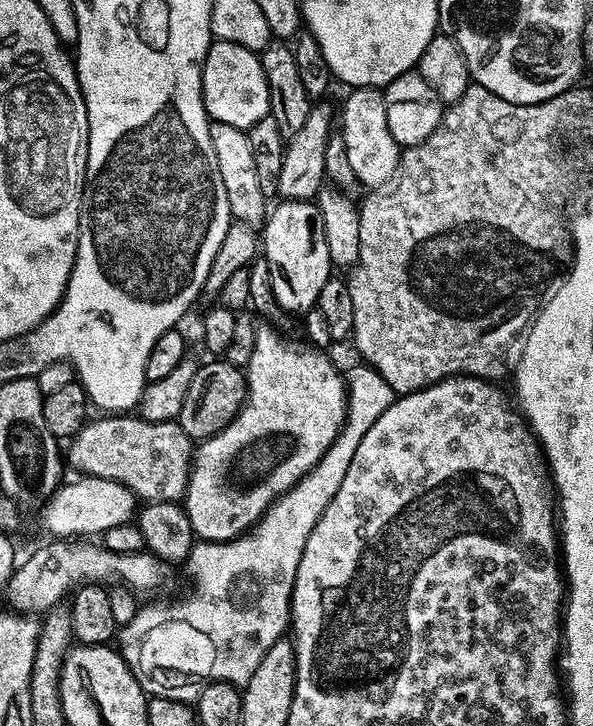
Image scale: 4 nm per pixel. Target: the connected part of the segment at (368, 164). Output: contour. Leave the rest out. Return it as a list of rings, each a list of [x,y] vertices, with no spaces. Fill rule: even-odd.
[[[352,88],[348,96],[348,121],[342,135],[346,146],[346,158],[365,189],[391,185],[402,167],[402,145],[390,134],[390,122],[386,122],[386,102],[379,88]]]

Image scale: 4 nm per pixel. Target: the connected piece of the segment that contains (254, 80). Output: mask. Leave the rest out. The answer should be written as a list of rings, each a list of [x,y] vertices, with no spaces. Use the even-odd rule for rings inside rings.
[[[213,39],[204,59],[204,109],[215,123],[248,130],[269,115],[268,83],[261,57],[238,42]]]

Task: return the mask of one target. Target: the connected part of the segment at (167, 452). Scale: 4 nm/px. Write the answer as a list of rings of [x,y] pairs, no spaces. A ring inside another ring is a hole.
[[[108,414],[103,418],[105,420],[93,419],[85,423],[71,441],[72,464],[77,468],[75,471],[111,480],[117,486],[125,484],[126,487],[133,488],[138,495],[145,496],[145,501],[148,502],[159,499],[179,501],[188,490],[188,474],[194,459],[194,442],[184,433],[182,426],[176,420],[150,422],[141,420],[134,414]]]

